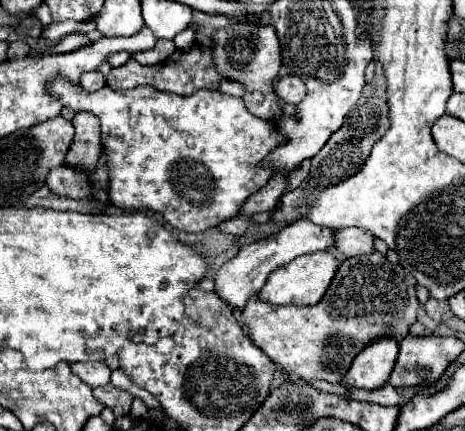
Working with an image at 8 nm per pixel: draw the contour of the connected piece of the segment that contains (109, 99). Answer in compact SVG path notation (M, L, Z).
M55 76L49 82L47 88L49 88L49 94L53 98L57 98L63 106L71 108L73 112L91 112L91 114L99 116L99 120L101 120L101 144L103 144L105 154L107 154L107 194L109 194L109 202L113 206L121 208L121 210L151 210L151 212L157 212L157 214L163 216L163 220L169 226L173 226L177 230L183 230L183 232L205 232L205 230L215 228L221 222L237 216L241 206L245 204L245 200L253 192L261 190L271 178L269 170L265 170L265 168L261 170L261 168L257 168L257 164L285 140L275 130L273 122L267 122L267 120L261 120L261 118L249 114L249 110L245 108L241 98L235 98L235 96L229 96L229 94L221 94L217 90L199 90L197 94L191 94L191 98L177 98L177 94L159 92L159 90L153 90L153 86L139 86L139 88L133 88L133 90L109 90L109 86L103 86L101 90L87 92L81 86L69 82L69 78L65 78L65 76Z

